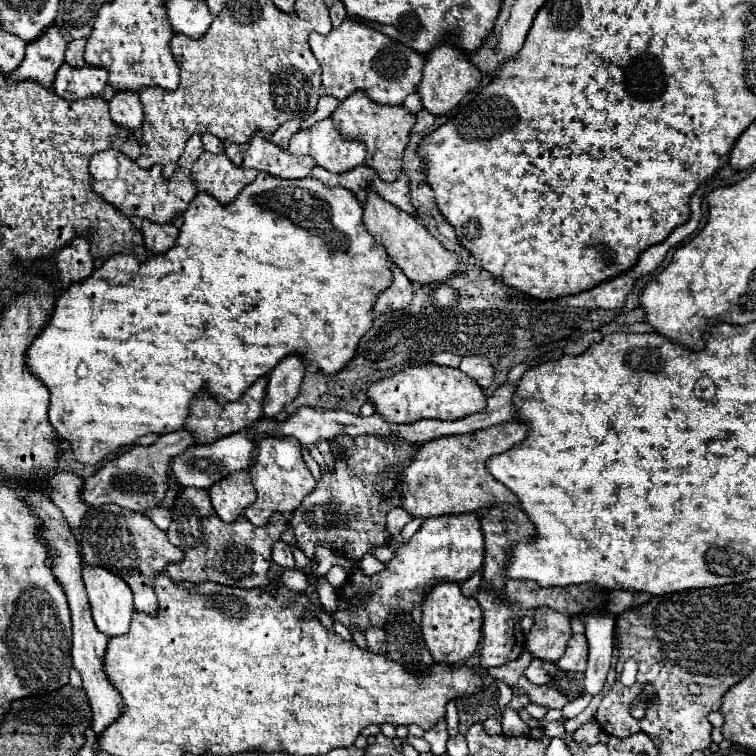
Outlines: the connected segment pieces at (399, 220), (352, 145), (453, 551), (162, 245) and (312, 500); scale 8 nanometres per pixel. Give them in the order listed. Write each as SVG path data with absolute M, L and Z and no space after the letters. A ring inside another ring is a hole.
M368 187L368 197L364 205L364 225L370 235L374 235L374 239L386 247L386 253L392 263L398 265L410 281L442 283L446 277L464 271L464 265L460 263L460 255L456 251L444 249L444 245L422 225L416 215L398 211L398 207L386 203L386 199L382 199L374 187Z
M332 117L294 133L288 151L294 155L312 155L320 167L332 173L350 171L352 167L362 165L366 157L366 147L354 139L342 137L334 127Z
M462 513L426 519L420 531L414 533L414 537L402 545L388 563L384 563L384 569L380 573L368 577L362 573L362 569L354 569L354 573L348 575L348 583L344 585L344 609L338 607L334 613L330 613L322 605L310 603L306 617L318 617L318 611L324 611L348 629L356 627L360 631L366 631L372 625L386 627L390 617L398 613L410 613L414 607L422 605L430 587L436 587L442 581L466 581L482 567L484 561L484 537L478 517L478 513ZM352 581L362 581L362 585ZM356 597L360 597L360 605L352 603Z
M144 219L142 235L144 235L144 245L150 253L164 253L174 245L178 237L178 229L170 223L158 225L158 223L150 223L148 219Z
M340 435L336 439L340 445L340 451L346 453L346 459L336 461L332 471L322 471L322 479L318 481L316 489L304 497L302 505L292 513L292 519L290 519L294 533L296 533L296 543L308 559L314 557L314 547L318 543L322 543L328 549L344 553L348 559L362 559L364 553L372 553L372 547L386 545L390 539L390 535L386 533L386 513L392 507L398 507L400 501L392 499L386 503L386 499L382 499L382 493L394 489L392 473L398 473L398 471L392 471L392 469L398 469L398 465L404 465L406 461L410 461L418 449L418 445L410 445L400 439L376 437L376 435L366 435L366 437L342 437Z

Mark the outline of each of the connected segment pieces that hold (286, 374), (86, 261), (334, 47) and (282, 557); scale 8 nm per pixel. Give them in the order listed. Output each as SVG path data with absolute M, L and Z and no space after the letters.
M302 355L284 357L272 369L264 397L264 417L276 417L284 409L284 405L296 399L300 383L304 379L304 371L306 365Z
M76 235L68 245L56 253L60 289L66 289L70 281L80 281L90 277L94 271L94 259L90 255L90 239Z
M346 17L342 25L332 29L328 35L320 35L316 31L310 33L310 47L322 67L322 87L326 95L336 97L338 101L346 99L356 89L364 89L376 103L400 105L406 95L416 91L422 79L422 53L404 47L368 23L352 17Z
M284 541L274 543L274 547L272 547L272 559L274 559L276 565L280 565L284 569L294 569L296 567L292 551L290 551L290 547Z

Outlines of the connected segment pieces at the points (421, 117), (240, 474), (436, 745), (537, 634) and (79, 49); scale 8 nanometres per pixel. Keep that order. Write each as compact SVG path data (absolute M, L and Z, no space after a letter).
M420 109L420 111L416 113L416 117L418 117L418 121L416 121L416 127L412 129L412 133L420 133L420 131L424 131L424 129L430 129L430 127L436 123L436 115L432 115L432 113L426 111L426 109Z
M236 471L234 475L228 475L226 479L214 483L214 487L210 487L208 491L218 517L226 523L240 517L244 507L248 507L256 499L248 471Z
M438 721L430 731L424 733L424 739L430 743L430 753L434 755L446 753L446 741L448 741L446 721Z
M538 607L534 613L534 627L526 635L526 649L532 657L556 663L570 639L570 619L550 607Z
M72 39L68 49L66 49L66 63L72 67L82 67L84 65L84 45L86 39Z

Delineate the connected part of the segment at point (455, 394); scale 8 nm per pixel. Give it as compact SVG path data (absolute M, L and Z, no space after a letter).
M426 363L420 367L404 369L392 377L380 379L368 391L368 401L374 403L376 415L390 423L416 423L420 419L460 419L472 413L478 413L486 407L484 391L466 377L460 369L440 367Z

